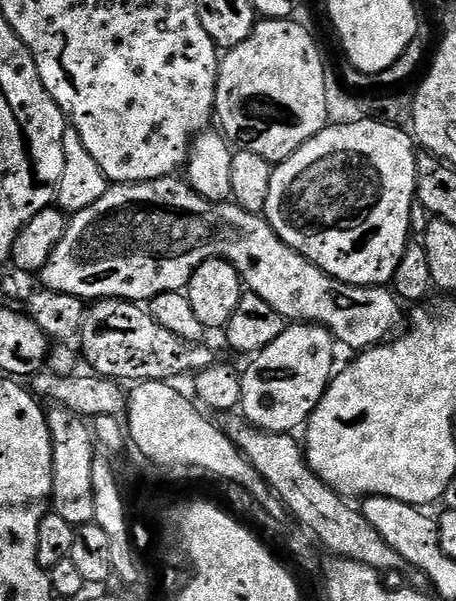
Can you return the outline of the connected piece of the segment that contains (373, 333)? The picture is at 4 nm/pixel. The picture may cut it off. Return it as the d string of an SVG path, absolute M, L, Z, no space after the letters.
M172 176L140 181L138 185L114 184L103 199L99 199L99 203L91 203L91 207L72 214L65 226L63 239L59 239L59 247L51 251L51 259L47 259L41 268L40 284L52 292L80 297L86 303L106 299L148 303L155 295L182 292L202 263L223 259L237 268L244 288L267 299L267 303L271 303L271 307L275 307L286 322L321 325L349 349L371 349L390 340L402 328L403 305L392 288L348 285L328 277L320 267L287 247L262 214L243 211L243 207L229 201L203 199L184 180L177 180L176 176Z

